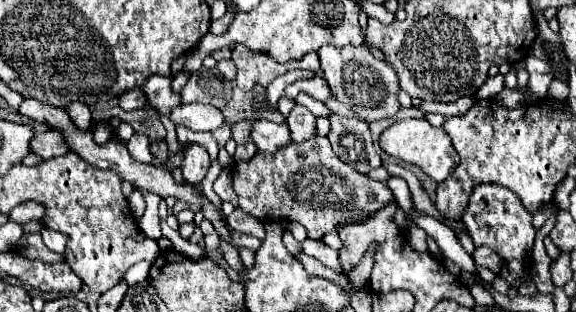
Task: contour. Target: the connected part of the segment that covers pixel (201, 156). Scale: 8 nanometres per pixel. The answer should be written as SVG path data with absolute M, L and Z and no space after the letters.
M190 145L184 149L182 153L182 173L184 173L184 181L188 183L200 183L210 167L210 157L208 151L200 145Z

